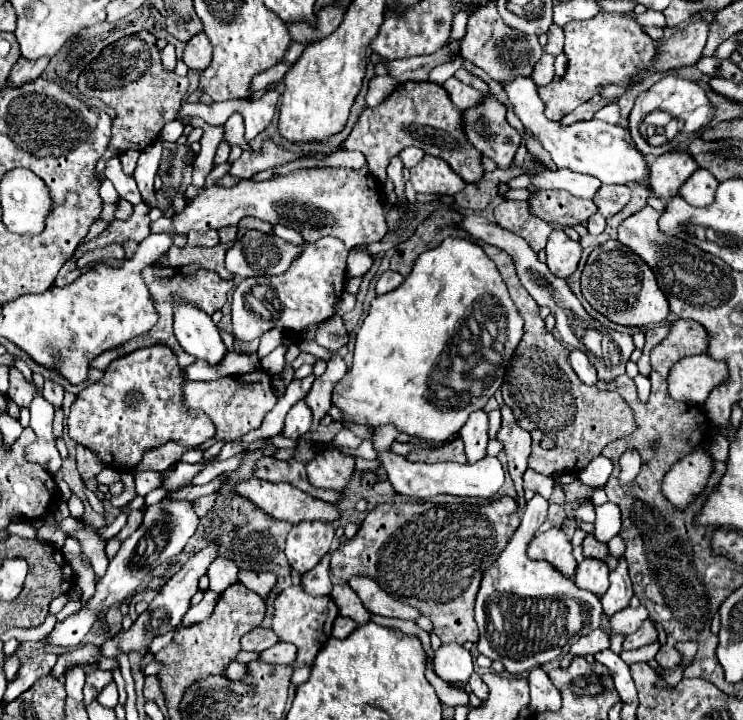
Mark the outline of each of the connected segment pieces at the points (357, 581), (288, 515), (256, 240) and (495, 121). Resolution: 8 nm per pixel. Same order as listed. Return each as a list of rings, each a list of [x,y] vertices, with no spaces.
[[[354,576],[354,578],[348,580],[348,586],[358,594],[364,608],[370,614],[380,614],[380,616],[388,616],[388,618],[406,618],[406,620],[414,620],[414,618],[420,616],[418,610],[414,610],[410,606],[404,606],[402,602],[396,602],[394,598],[390,598],[368,576]]]
[[[248,480],[248,482],[240,482],[236,486],[236,492],[246,496],[248,500],[252,500],[258,508],[262,508],[266,514],[278,518],[278,520],[286,520],[292,524],[298,524],[302,520],[322,520],[322,522],[334,522],[340,518],[340,510],[336,504],[312,498],[304,492],[300,492],[294,486],[286,486],[286,484],[274,484],[274,482],[262,482],[262,480]]]
[[[250,230],[226,252],[226,268],[242,278],[274,276],[290,268],[304,246],[290,244],[278,236]]]
[[[488,94],[480,106],[464,110],[462,126],[476,150],[492,158],[498,168],[510,166],[522,136],[506,122],[506,106],[502,102]]]

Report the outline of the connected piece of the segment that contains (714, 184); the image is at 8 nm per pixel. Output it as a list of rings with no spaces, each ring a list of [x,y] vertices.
[[[696,170],[678,190],[678,194],[694,208],[702,208],[714,202],[714,192],[718,188],[718,180],[706,172],[706,170]]]

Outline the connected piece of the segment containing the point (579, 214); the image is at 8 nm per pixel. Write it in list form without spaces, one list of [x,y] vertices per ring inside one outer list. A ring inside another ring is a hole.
[[[538,190],[528,202],[532,214],[546,222],[558,222],[564,228],[586,224],[586,220],[598,210],[594,202],[580,200],[566,190]]]

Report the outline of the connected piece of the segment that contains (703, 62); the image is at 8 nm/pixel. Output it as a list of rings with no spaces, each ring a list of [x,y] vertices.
[[[710,56],[710,58],[700,58],[698,64],[696,64],[696,68],[698,68],[702,74],[706,74],[706,76],[718,76],[720,64],[722,64],[720,58]]]

